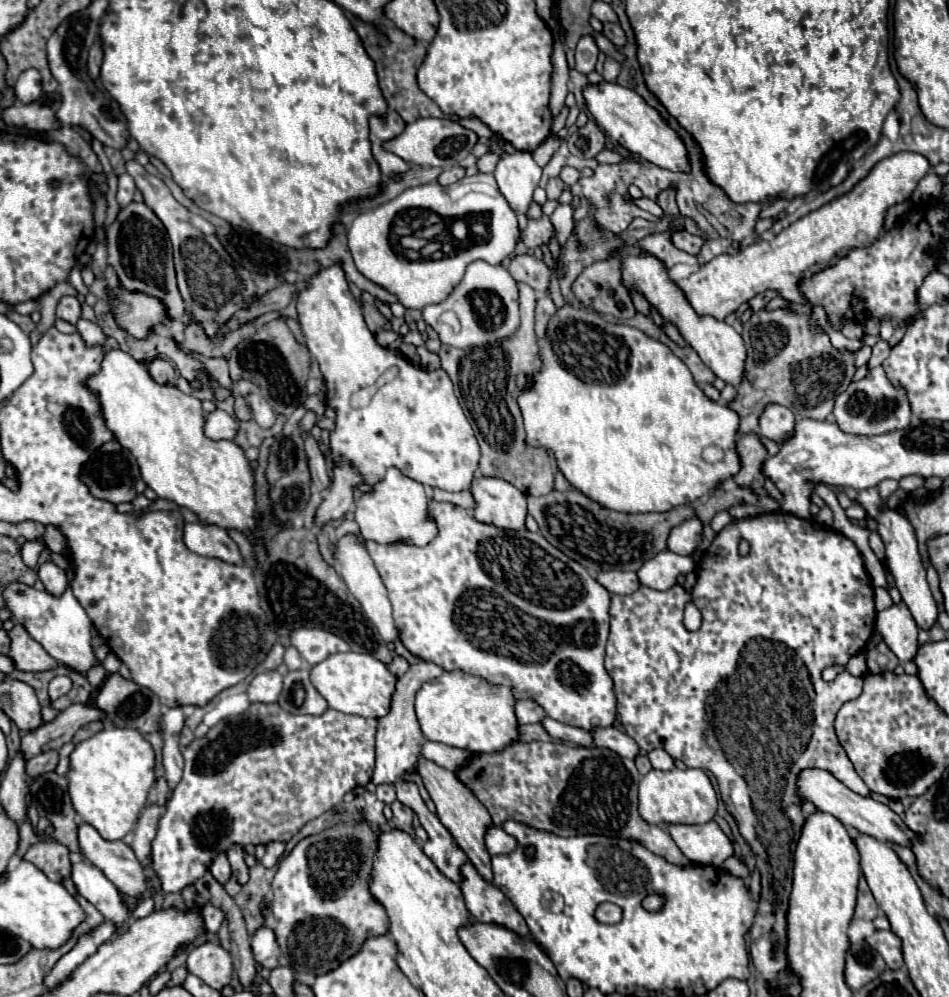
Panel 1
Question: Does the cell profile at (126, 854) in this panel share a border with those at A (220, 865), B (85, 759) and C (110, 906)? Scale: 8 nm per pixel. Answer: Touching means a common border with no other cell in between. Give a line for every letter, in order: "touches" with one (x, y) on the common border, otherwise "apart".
A: apart
B: touches (99, 832)
C: touches (101, 872)

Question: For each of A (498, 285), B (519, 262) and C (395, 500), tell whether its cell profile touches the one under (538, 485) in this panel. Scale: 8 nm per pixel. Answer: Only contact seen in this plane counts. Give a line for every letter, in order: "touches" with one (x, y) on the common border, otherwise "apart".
A: touches (500, 338)
B: touches (529, 286)
C: apart

